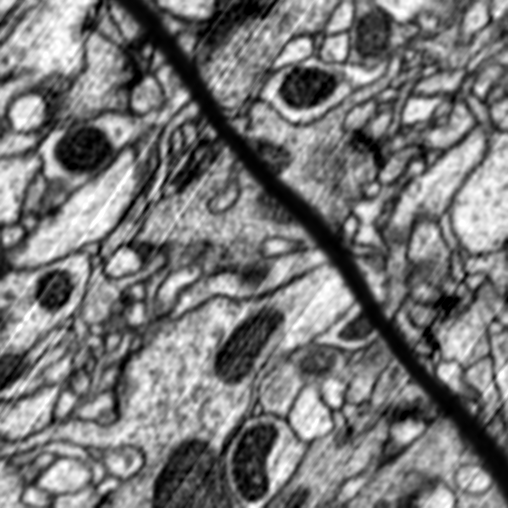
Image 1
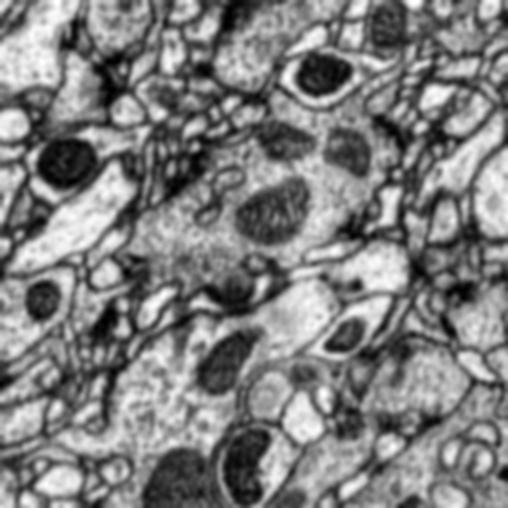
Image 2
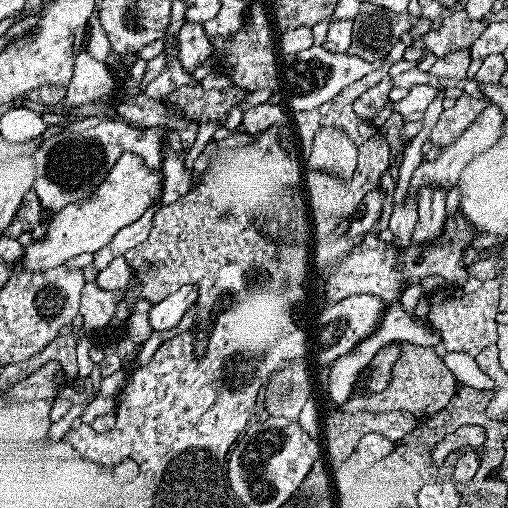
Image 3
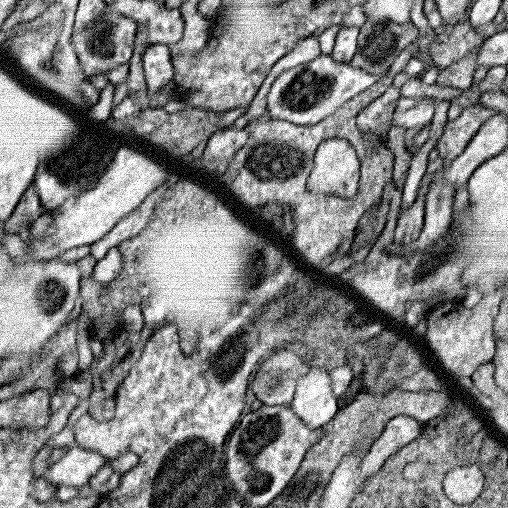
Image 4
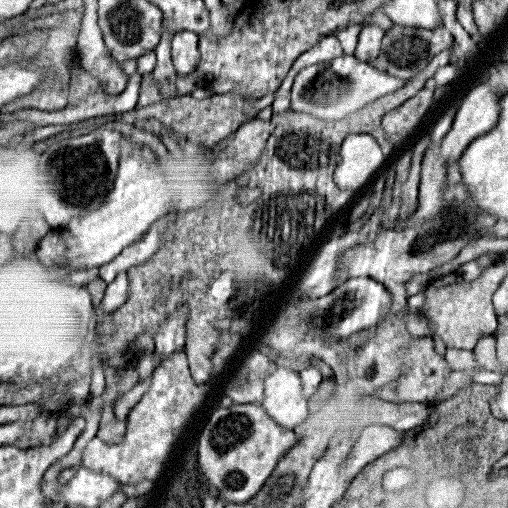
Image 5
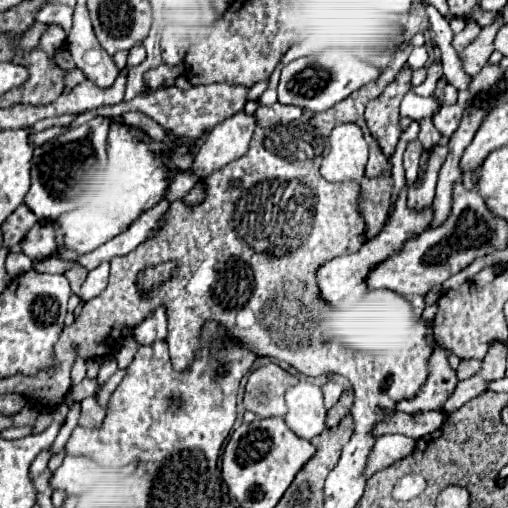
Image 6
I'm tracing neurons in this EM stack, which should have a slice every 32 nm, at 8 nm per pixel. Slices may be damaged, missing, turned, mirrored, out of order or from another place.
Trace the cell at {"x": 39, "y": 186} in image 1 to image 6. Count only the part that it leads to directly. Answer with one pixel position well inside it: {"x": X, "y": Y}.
{"x": 14, "y": 230}

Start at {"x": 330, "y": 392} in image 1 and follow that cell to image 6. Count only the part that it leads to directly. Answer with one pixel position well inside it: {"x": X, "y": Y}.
{"x": 333, "y": 391}

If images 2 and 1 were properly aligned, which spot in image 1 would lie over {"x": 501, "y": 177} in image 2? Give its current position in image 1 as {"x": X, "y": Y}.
{"x": 483, "y": 191}

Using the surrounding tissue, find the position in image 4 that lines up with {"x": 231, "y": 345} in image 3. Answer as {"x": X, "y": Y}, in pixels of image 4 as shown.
{"x": 217, "y": 334}

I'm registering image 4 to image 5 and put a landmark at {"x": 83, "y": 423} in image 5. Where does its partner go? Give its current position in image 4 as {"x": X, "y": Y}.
{"x": 74, "y": 400}

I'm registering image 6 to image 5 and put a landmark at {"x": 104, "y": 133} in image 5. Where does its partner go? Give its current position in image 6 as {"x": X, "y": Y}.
{"x": 94, "y": 126}

